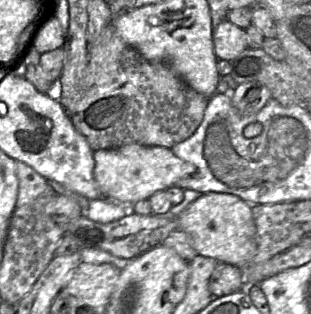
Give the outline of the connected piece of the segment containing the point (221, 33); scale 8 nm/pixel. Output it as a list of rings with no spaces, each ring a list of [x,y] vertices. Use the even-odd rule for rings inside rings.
[[[228,19],[213,29],[212,39],[216,57],[230,62],[249,47],[245,29],[234,25]]]

